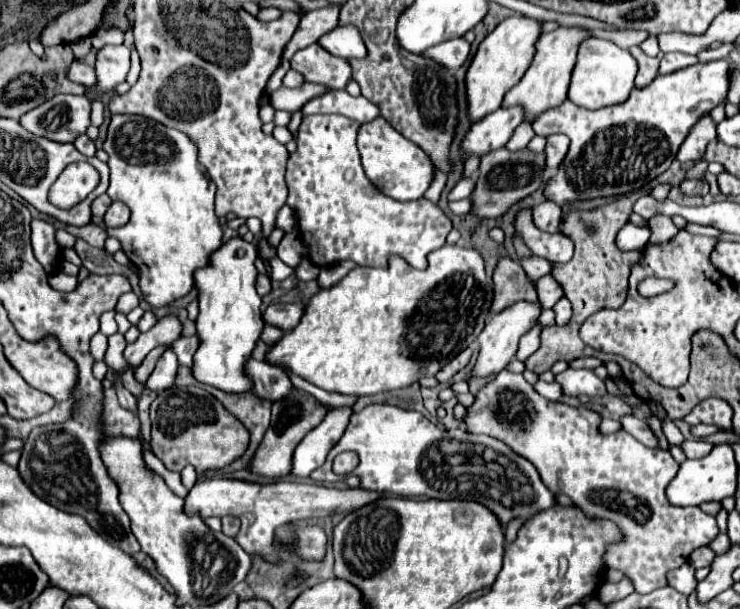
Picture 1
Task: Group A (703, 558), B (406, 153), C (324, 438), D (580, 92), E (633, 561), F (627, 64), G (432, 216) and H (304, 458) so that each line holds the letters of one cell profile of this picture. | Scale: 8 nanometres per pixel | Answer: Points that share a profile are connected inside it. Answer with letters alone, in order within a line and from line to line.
A
B
C H
D F
E
G

